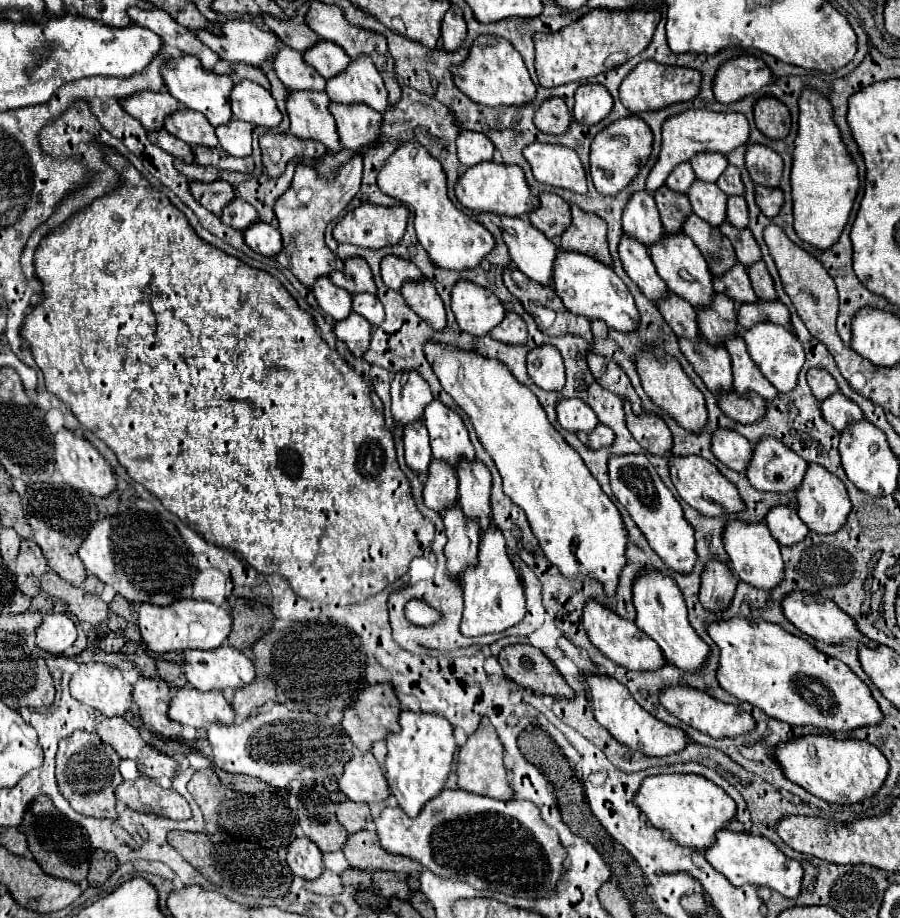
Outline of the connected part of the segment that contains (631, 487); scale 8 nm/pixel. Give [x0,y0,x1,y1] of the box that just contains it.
[609,453,695,573]

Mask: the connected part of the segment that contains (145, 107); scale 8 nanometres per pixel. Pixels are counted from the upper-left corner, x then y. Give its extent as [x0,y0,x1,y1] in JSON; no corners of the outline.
[121,91,179,131]

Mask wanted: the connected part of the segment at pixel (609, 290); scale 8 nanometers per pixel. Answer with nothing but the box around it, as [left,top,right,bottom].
[553,249,639,333]

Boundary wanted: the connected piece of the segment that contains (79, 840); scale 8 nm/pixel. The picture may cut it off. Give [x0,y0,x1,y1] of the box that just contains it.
[21,795,91,883]

